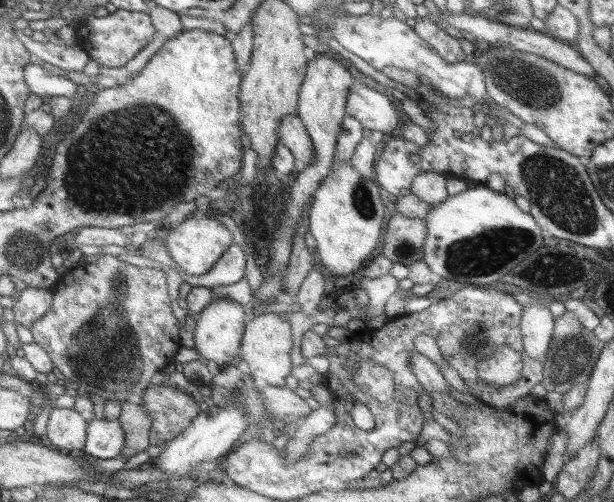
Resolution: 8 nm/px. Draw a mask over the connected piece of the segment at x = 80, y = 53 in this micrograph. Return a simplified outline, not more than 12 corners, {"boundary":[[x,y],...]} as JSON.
{"boundary":[[16,35],[28,51],[68,73],[83,72],[92,61],[84,47],[32,41]]}

